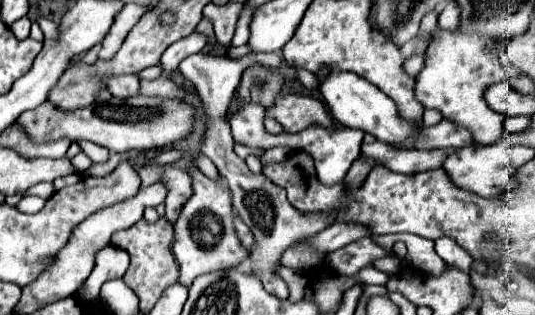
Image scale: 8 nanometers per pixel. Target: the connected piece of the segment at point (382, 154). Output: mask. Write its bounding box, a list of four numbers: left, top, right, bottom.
[361,141,457,173]

